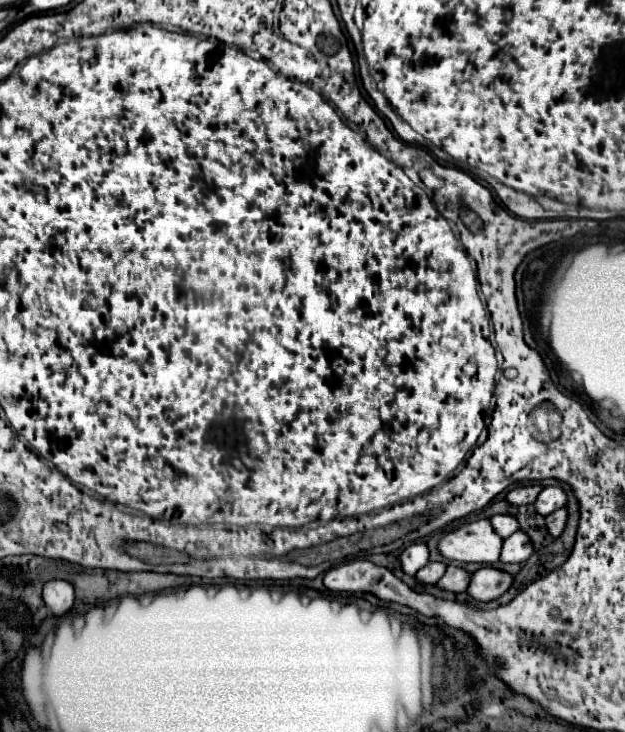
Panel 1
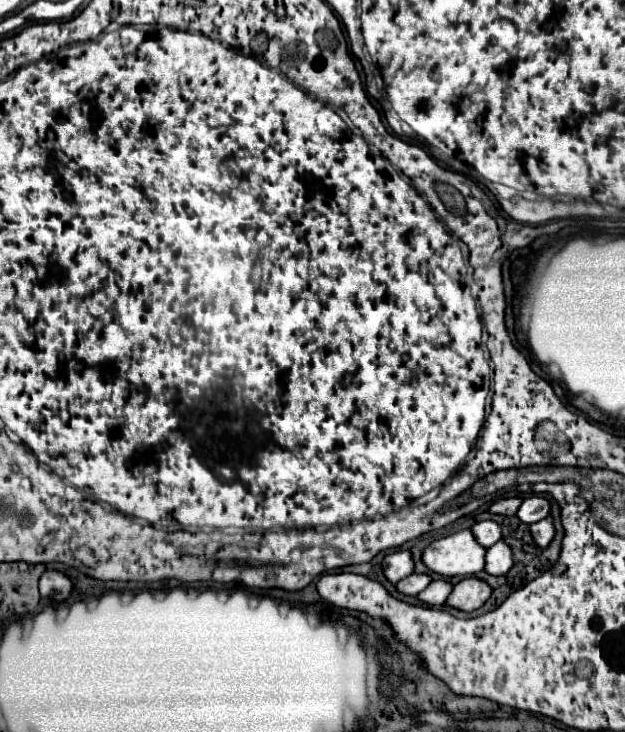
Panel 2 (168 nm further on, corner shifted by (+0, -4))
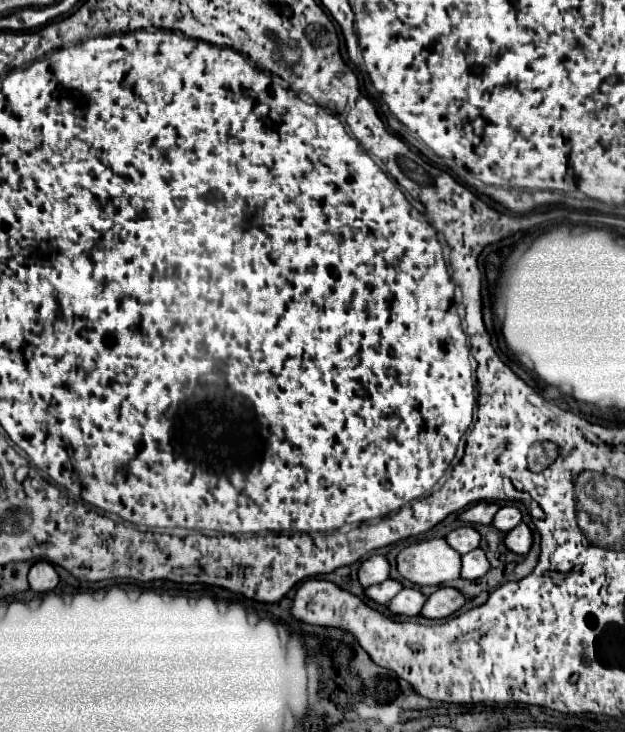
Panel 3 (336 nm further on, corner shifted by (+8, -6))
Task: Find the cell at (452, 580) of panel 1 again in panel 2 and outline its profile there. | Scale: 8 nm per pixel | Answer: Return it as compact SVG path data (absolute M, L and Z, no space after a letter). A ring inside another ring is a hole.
M443 579L431 581L431 583L425 587L425 591L421 591L421 593L417 595L417 599L423 601L423 603L427 603L427 605L443 605L445 599L447 599L447 595L451 593L451 587L453 587L453 585L447 583L447 581L443 581Z

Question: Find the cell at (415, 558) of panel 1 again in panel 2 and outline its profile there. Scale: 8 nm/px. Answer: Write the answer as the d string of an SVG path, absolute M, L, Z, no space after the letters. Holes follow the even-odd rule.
M395 551L395 553L389 553L385 557L385 577L391 581L391 583L397 583L401 581L403 577L411 575L413 573L413 561L411 561L411 553L409 551Z

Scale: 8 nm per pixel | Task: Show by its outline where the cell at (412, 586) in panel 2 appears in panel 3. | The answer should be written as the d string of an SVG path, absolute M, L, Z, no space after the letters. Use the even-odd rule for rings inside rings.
M387 579L387 581L379 583L379 585L371 585L365 593L367 593L367 597L371 597L373 601L385 605L385 603L391 601L401 589L403 589L403 585L401 585L399 581L395 581L395 579Z

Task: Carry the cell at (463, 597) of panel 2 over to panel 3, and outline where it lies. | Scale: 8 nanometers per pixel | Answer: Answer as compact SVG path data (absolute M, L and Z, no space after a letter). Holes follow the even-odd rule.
M441 587L429 595L427 603L421 609L421 615L429 617L429 619L445 619L445 617L457 613L465 605L465 601L467 599L459 589Z

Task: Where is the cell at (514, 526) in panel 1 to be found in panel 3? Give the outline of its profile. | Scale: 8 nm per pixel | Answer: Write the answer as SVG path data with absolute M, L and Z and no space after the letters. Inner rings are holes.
M459 527L447 535L447 543L451 543L453 549L457 549L461 555L465 555L479 547L481 535L473 527Z

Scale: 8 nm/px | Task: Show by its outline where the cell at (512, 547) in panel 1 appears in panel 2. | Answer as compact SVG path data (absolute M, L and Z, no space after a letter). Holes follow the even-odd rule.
M497 541L495 545L487 547L485 555L485 567L483 571L489 575L505 575L513 565L513 555L511 549L505 541Z

